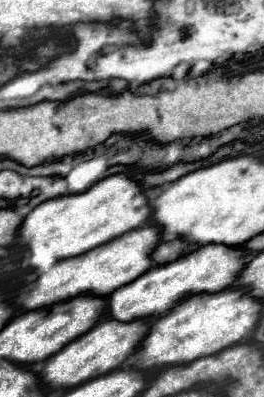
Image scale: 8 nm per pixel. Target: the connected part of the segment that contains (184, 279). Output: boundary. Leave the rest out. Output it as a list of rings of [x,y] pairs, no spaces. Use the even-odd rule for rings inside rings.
[[[198,248],[198,252],[190,252],[190,256],[182,256],[178,264],[166,264],[166,268],[150,268],[130,284],[114,290],[106,300],[106,312],[110,318],[120,322],[158,318],[164,312],[172,310],[184,298],[192,294],[214,294],[230,288],[230,280],[234,280],[234,272],[244,268],[242,264],[242,248]]]

